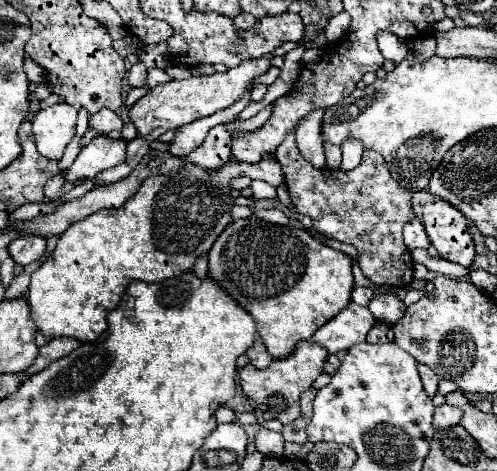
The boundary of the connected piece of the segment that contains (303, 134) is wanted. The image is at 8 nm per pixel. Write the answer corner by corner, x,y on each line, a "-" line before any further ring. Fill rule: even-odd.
313,110
311,114
307,114
299,122
299,128
295,128
299,152
315,168
325,168
323,138
321,138
321,118
323,118
323,110

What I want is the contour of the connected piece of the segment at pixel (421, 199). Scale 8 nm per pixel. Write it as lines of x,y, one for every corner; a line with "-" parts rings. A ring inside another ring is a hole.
423,190
423,192
413,194
413,212
423,222
427,236
429,236
431,244
437,248
441,258
455,262
455,264
461,264
461,266
471,266
473,256
475,256
475,246
473,246
471,232
467,228
467,218
459,210
455,210
445,200
431,196
427,190

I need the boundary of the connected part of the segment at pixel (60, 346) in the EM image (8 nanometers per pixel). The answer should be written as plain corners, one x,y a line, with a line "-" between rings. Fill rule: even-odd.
53,338
53,340
49,340
43,348
39,348
39,356
37,356
37,360
33,362
33,366
27,368
27,374
29,374
29,376
31,376
31,374
37,374
39,370
47,368
51,362
55,362
55,360
71,354
79,344
81,344
81,342
75,340
75,338

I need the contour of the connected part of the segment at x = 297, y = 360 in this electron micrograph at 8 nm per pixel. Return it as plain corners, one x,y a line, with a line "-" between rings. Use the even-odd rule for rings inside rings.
311,340
301,342
291,356
281,358
281,360
273,360
263,370
257,370
251,364
241,368
239,370
239,384
249,400
269,406
273,416
277,420
281,420
283,424
287,424
289,420
295,420
299,416
299,396
301,396
301,392
305,392
313,386
315,378
323,372
325,360
327,360
327,352
323,346
319,346

